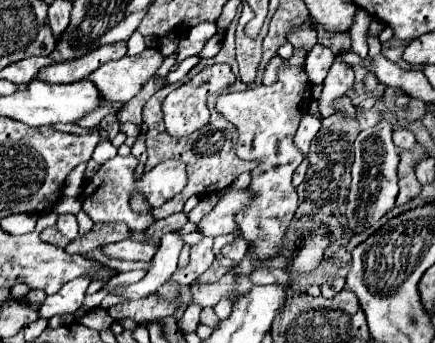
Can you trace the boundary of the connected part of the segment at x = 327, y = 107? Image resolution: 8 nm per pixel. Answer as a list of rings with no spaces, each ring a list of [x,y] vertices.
[[[334,60],[328,76],[326,76],[326,82],[324,82],[324,88],[322,88],[322,94],[318,98],[318,110],[320,110],[320,116],[322,118],[328,118],[332,116],[336,110],[334,110],[334,102],[346,94],[348,88],[352,88],[354,84],[354,72],[348,64],[342,64],[340,60]]]

